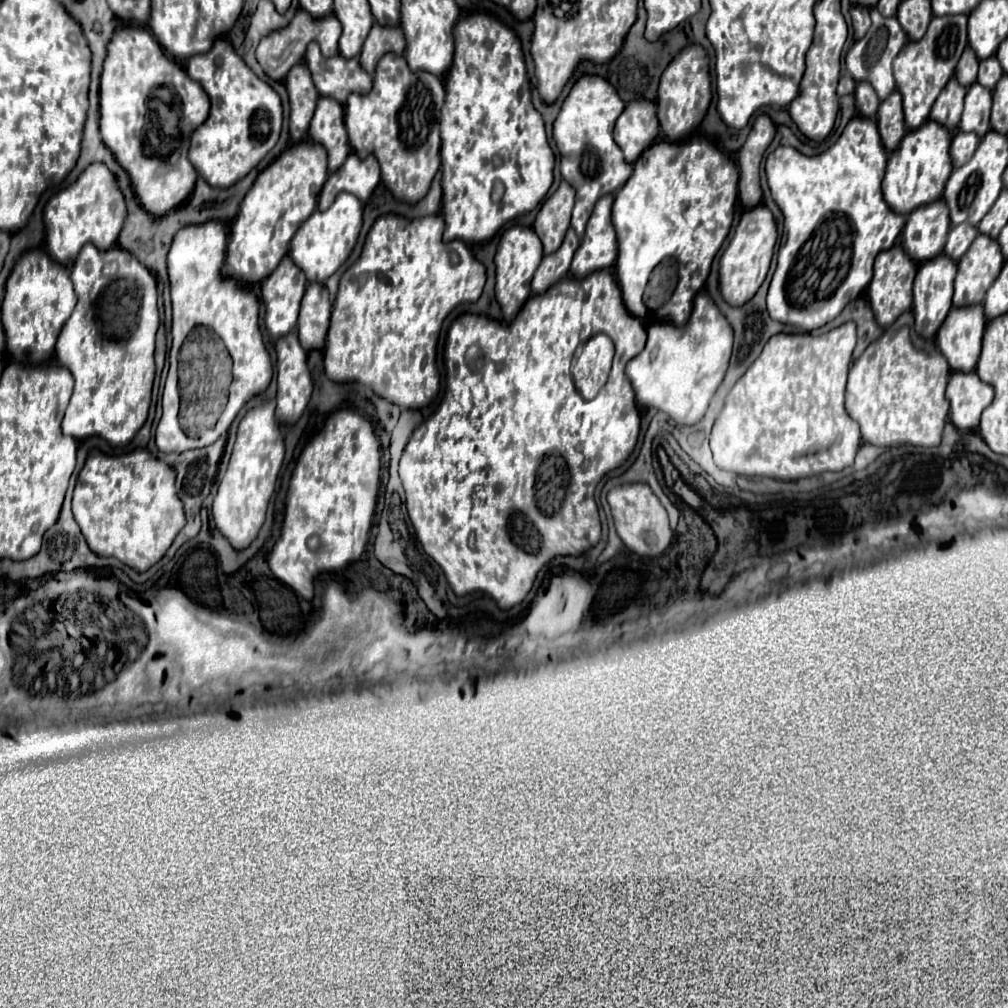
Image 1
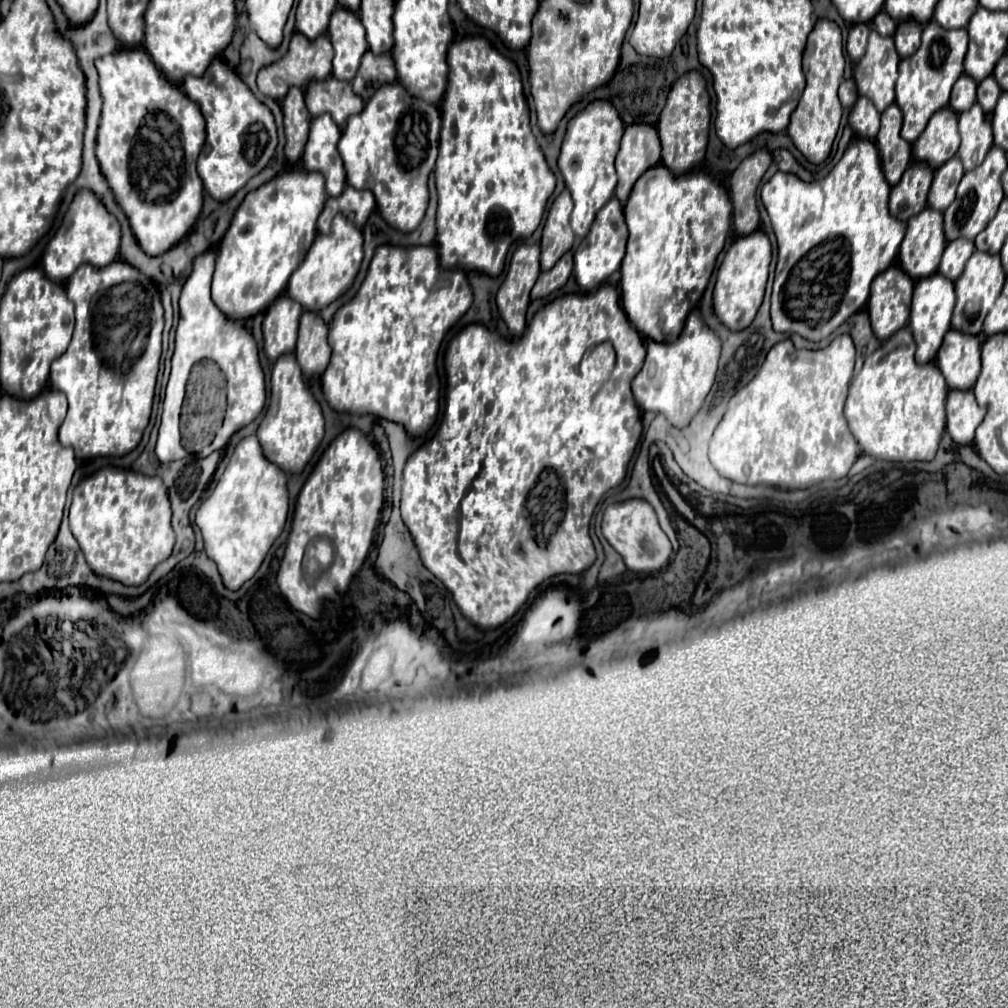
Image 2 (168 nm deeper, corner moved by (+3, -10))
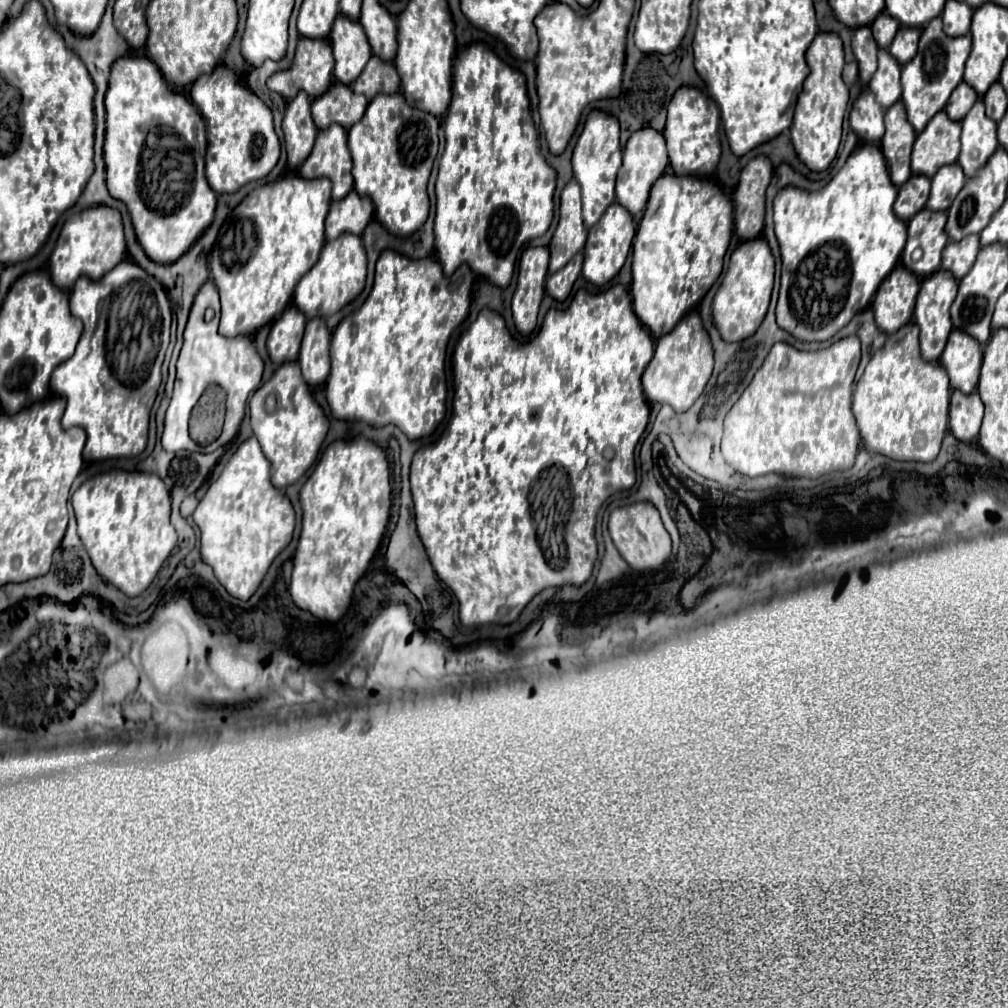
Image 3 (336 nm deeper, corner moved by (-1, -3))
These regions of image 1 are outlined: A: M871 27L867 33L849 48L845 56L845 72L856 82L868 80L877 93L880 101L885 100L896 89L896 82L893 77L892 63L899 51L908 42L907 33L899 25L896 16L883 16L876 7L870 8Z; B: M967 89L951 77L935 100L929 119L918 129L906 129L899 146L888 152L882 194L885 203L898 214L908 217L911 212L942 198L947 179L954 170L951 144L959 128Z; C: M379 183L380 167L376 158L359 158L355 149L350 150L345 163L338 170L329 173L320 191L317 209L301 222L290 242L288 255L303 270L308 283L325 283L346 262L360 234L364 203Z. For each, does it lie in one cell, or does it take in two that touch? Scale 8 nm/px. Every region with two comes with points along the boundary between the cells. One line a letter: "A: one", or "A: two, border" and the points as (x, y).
A: one
B: two, border (929, 119), (942, 123), (954, 132)
C: two, border (363, 203), (353, 193), (340, 191), (325, 209), (317, 209)

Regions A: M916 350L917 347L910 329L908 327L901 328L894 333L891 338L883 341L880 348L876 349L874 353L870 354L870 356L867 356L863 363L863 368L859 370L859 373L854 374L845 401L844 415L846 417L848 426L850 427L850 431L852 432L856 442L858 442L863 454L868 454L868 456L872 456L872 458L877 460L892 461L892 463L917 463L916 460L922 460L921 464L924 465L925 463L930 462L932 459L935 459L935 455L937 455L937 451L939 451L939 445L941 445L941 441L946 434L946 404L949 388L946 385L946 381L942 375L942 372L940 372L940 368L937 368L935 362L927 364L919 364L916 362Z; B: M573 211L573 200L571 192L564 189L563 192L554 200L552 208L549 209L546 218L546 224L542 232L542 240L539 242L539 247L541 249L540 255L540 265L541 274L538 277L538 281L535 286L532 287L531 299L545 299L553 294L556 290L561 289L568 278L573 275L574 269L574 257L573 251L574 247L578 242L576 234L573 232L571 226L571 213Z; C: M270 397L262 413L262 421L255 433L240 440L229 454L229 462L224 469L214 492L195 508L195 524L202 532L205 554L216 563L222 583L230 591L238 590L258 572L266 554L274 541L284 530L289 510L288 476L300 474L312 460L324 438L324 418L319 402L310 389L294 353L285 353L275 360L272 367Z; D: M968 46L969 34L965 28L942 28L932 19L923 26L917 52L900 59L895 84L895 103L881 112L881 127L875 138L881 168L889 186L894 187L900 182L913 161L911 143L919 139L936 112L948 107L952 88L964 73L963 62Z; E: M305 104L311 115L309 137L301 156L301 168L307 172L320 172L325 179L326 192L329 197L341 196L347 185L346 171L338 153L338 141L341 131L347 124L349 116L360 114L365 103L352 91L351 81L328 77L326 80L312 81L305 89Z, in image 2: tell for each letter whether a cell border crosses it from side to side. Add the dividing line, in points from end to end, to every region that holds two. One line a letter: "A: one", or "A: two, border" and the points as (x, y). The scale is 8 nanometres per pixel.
A: one
B: two, border (572, 251), (568, 250), (552, 267), (541, 271)
C: two, border (255, 432), (263, 455), (288, 475)
D: two, border (895, 102), (902, 114), (900, 134), (910, 143)
E: two, border (311, 119), (326, 113), (341, 129)

